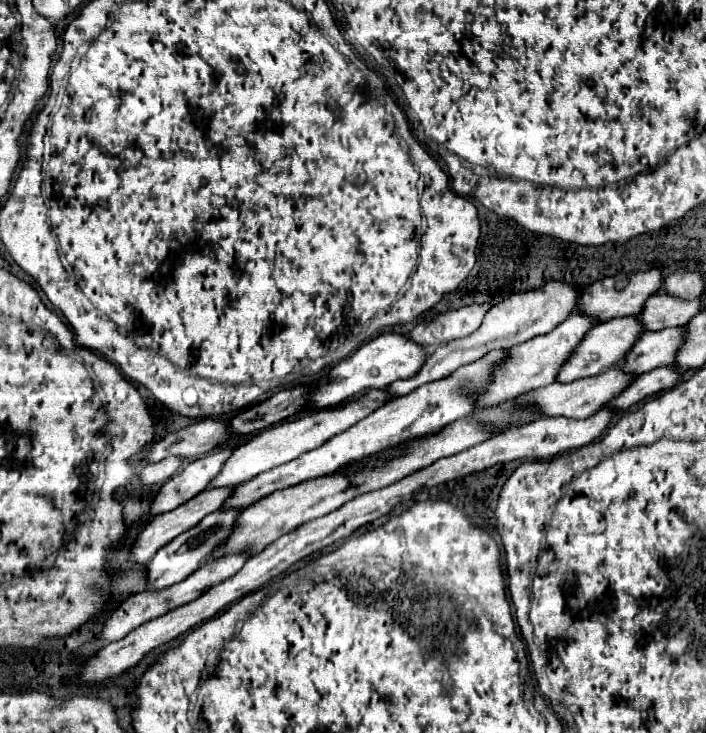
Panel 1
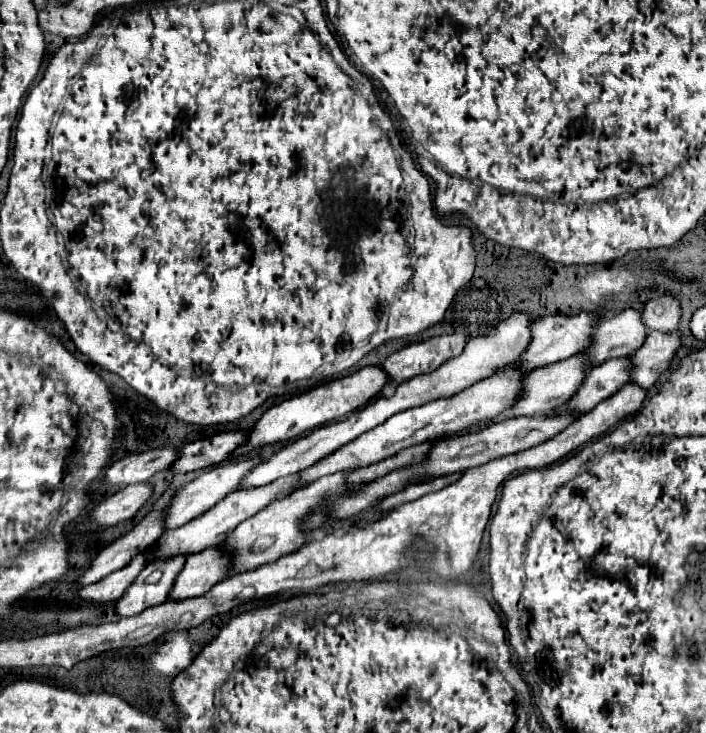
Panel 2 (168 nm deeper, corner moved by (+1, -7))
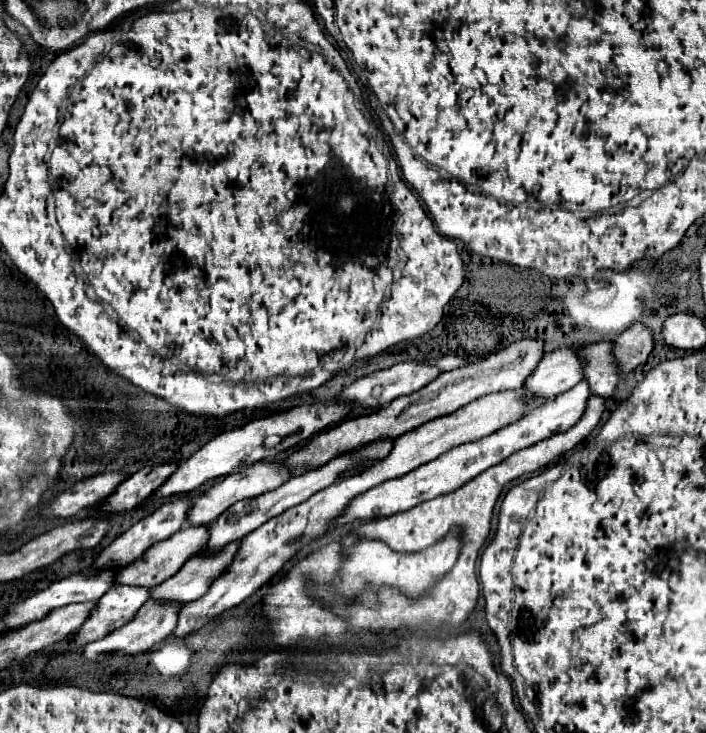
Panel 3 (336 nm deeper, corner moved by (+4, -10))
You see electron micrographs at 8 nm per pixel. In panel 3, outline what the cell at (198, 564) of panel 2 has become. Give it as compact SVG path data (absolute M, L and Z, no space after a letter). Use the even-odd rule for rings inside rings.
M148 600L136 614L136 618L132 622L128 622L126 626L122 626L120 630L114 630L112 634L108 634L106 638L102 640L96 640L96 642L90 642L88 646L84 646L84 656L86 660L96 660L96 654L100 652L126 652L126 654L136 654L136 652L146 652L150 650L154 644L162 642L168 634L174 632L176 628L176 622L178 622L178 612L180 612L182 604L178 602L154 602L154 600Z

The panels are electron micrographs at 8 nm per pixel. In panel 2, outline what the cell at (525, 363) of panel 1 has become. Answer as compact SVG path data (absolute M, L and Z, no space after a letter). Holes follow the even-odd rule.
M503 369L497 375L481 379L475 385L471 385L471 387L467 387L451 397L441 397L441 399L435 399L435 401L425 403L421 407L397 413L397 415L389 417L385 423L381 423L379 427L359 435L359 439L353 439L345 447L327 455L327 459L321 459L319 463L309 467L307 471L301 471L299 473L299 487L307 487L325 475L347 473L351 469L367 467L371 463L377 463L381 459L387 459L387 457L399 453L405 447L423 443L425 439L435 439L437 435L457 433L457 431L463 431L467 427L483 421L483 419L491 419L515 403L515 399L519 397L519 389L523 385L523 377L525 377L525 373L521 373L517 369L513 369L513 371Z

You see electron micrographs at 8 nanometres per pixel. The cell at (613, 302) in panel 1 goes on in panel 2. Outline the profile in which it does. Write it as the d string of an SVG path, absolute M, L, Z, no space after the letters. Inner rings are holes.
M579 313L573 317L567 315L549 315L549 317L541 317L535 319L531 323L531 341L527 345L527 349L523 351L523 355L519 355L517 361L509 363L509 367L517 367L523 373L529 373L533 369L563 361L571 355L577 355L581 349L587 347L589 339L591 339L591 331L597 325L597 315L595 313Z

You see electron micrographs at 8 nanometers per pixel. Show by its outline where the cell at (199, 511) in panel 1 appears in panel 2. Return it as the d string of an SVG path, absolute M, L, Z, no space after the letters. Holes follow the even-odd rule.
M139 553L137 557L131 559L131 563L125 569L113 571L111 575L101 579L99 583L83 587L77 593L77 599L89 601L89 603L111 603L111 601L117 601L125 593L125 589L131 585L131 581L141 573L143 567L145 567L145 557L143 557L143 553Z

